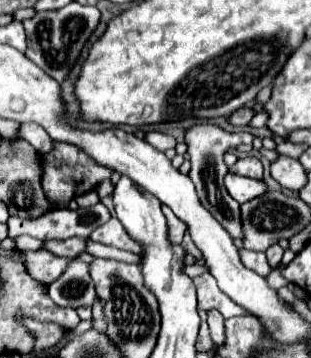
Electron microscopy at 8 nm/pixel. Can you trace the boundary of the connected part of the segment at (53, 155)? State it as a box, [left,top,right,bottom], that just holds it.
[38,141,112,199]

